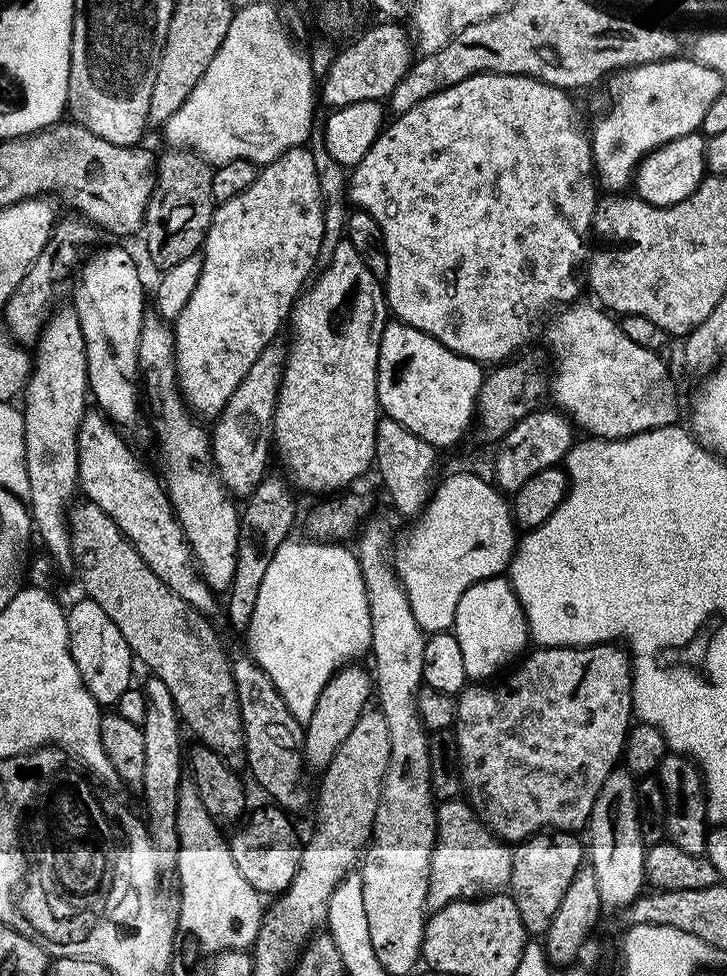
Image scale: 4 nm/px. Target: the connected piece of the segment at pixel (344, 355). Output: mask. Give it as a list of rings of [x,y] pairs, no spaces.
[[[344,238],[337,249],[334,250],[333,260],[328,268],[323,269],[307,285],[306,291],[292,305],[290,313],[290,328],[292,324],[292,345],[289,343],[284,357],[284,372],[280,376],[280,389],[276,395],[276,409],[272,419],[272,439],[274,445],[274,456],[280,459],[280,464],[285,468],[287,479],[291,481],[297,489],[305,488],[308,492],[330,492],[326,494],[336,494],[347,489],[364,471],[373,467],[376,455],[374,454],[374,442],[376,441],[376,424],[382,415],[380,403],[378,402],[378,350],[380,349],[380,339],[384,325],[390,319],[388,302],[384,299],[384,285],[381,277],[376,276],[358,258],[358,250],[350,246],[350,242]]]

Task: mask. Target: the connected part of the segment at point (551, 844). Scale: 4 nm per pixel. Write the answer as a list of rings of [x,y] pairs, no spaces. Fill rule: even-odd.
[[[553,831],[551,834],[537,834],[529,840],[521,840],[512,848],[512,882],[510,895],[518,906],[518,914],[524,923],[525,933],[547,933],[562,898],[574,882],[580,869],[586,864],[586,848],[576,834]]]

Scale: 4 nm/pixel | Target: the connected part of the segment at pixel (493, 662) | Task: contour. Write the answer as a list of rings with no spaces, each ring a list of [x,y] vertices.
[[[504,578],[480,580],[464,591],[458,602],[454,631],[458,646],[462,646],[466,674],[472,682],[484,682],[495,677],[492,675],[507,660],[515,661],[529,647],[527,644],[530,644],[528,619],[524,617],[520,600],[511,583]]]

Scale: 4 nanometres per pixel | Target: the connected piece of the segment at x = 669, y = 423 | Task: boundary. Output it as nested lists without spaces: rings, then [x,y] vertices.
[[[573,302],[561,307],[547,321],[549,324],[544,336],[556,355],[556,369],[550,372],[551,403],[579,431],[580,428],[584,431],[581,433],[598,440],[625,440],[649,430],[673,427],[679,421],[676,419],[680,416],[680,400],[676,397],[676,384],[672,381],[672,372],[663,355],[646,350],[646,346],[638,346],[631,338],[626,338],[615,315],[595,303],[584,303]]]

